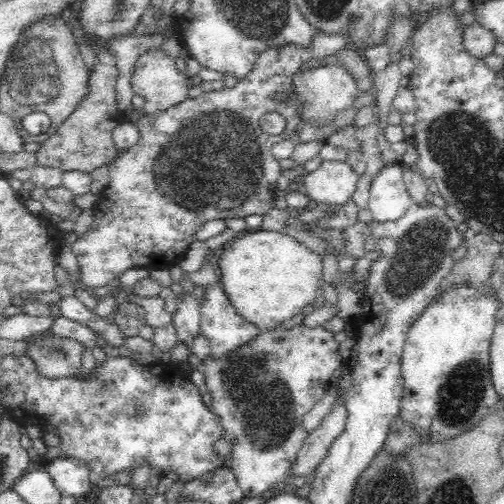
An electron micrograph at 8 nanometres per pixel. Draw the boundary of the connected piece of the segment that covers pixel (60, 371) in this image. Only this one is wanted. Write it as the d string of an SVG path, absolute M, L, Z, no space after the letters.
M45 331L27 340L31 341L27 355L36 363L37 371L42 376L66 378L80 374L85 346L77 340Z

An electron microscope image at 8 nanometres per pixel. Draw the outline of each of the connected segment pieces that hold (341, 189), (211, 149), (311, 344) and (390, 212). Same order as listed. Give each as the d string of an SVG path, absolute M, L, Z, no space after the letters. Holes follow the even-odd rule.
M322 160L320 167L301 180L311 205L342 204L353 197L360 176L347 161Z
M312 28L312 40L310 40L310 46L300 46L299 44L284 44L282 46L270 46L266 48L264 52L261 52L258 56L258 60L254 62L252 70L240 78L233 87L224 86L222 89L212 89L210 91L203 91L200 96L195 98L188 97L176 106L167 108L165 111L159 112L156 116L142 116L136 127L140 132L140 140L138 144L121 151L117 154L117 157L109 163L110 168L110 183L104 192L102 192L93 206L95 214L93 223L90 225L89 230L84 234L78 236L76 241L68 243L71 251L76 255L78 259L78 265L80 265L80 284L89 291L110 284L125 273L128 269L135 267L145 267L149 270L160 270L160 269L171 269L173 266L179 264L179 261L185 256L188 245L194 242L194 232L196 228L200 228L204 222L214 219L232 218L236 216L243 219L249 214L268 214L271 208L275 207L274 201L278 197L277 185L278 179L282 173L282 169L279 166L279 162L271 154L271 149L276 142L283 139L289 139L290 136L295 132L298 125L301 124L298 110L299 108L293 105L291 100L279 100L278 95L282 93L290 93L290 78L301 70L301 66L309 60L323 59L325 56L330 56L339 50L345 49L346 47L351 48L351 36L347 30L340 30L340 32L320 32L315 28ZM267 112L277 112L286 120L285 130L278 135L268 135L260 129L260 118Z
M296 325L290 329L275 327L262 330L258 336L224 354L222 358L208 354L204 360L196 363L205 378L206 392L212 402L211 409L218 415L224 439L231 448L230 467L245 497L266 496L270 487L291 478L292 465L309 437L309 432L302 426L303 416L324 396L334 370L344 364L334 335L322 326L308 328Z
M390 158L386 166L374 176L366 207L374 220L398 220L413 204L402 178L403 168L404 165L399 160Z

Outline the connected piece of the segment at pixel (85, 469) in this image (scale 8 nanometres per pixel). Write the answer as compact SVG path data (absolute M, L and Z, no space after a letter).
M58 456L48 461L47 471L62 495L69 494L81 499L93 488L90 483L91 468L81 458Z

